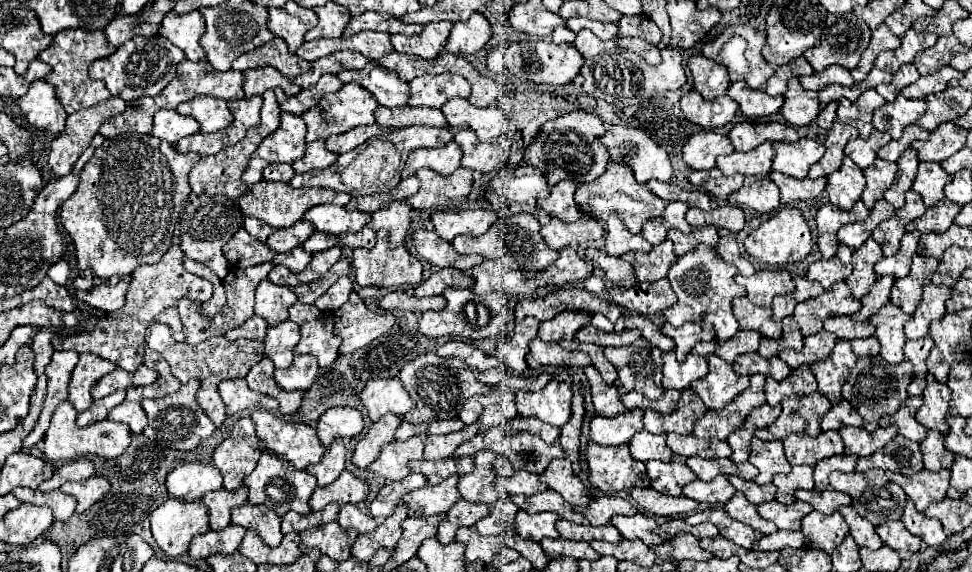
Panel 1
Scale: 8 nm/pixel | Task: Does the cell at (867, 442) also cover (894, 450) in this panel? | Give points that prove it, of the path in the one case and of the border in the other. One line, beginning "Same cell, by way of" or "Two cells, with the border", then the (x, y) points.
Two cells, with the border (858, 458), (865, 458), (876, 453), (898, 434)

